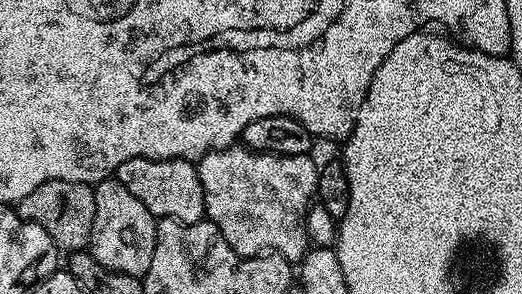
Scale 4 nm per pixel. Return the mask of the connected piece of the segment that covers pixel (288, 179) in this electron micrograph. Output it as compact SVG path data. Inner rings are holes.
M242 144L228 146L227 150L231 153L231 198L229 198L229 176L223 176L219 172L211 174L209 160L200 158L197 162L207 209L206 221L217 224L221 236L225 236L227 243L238 254L255 256L260 252L274 252L292 264L302 262L309 249L307 229L305 228L307 209L313 205L313 199L319 188L320 167L315 166L314 157L311 154L302 154L301 156L257 154Z

